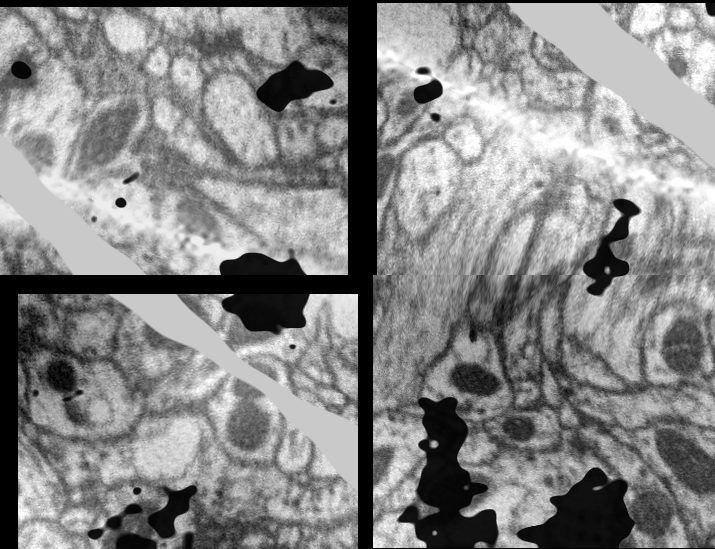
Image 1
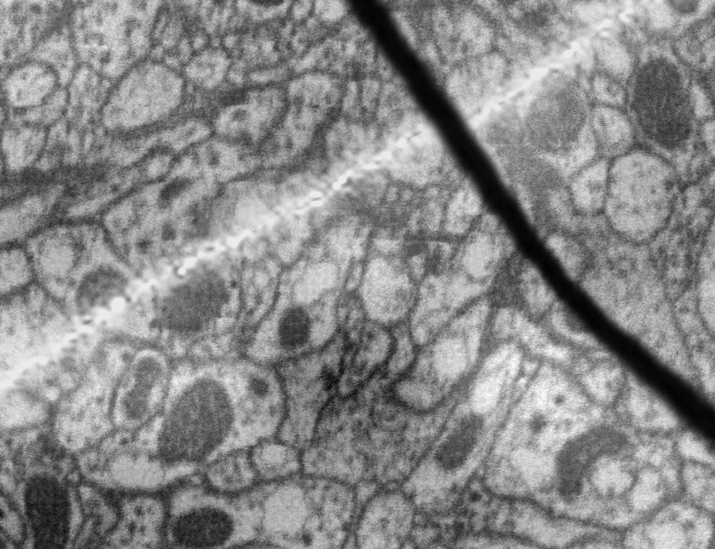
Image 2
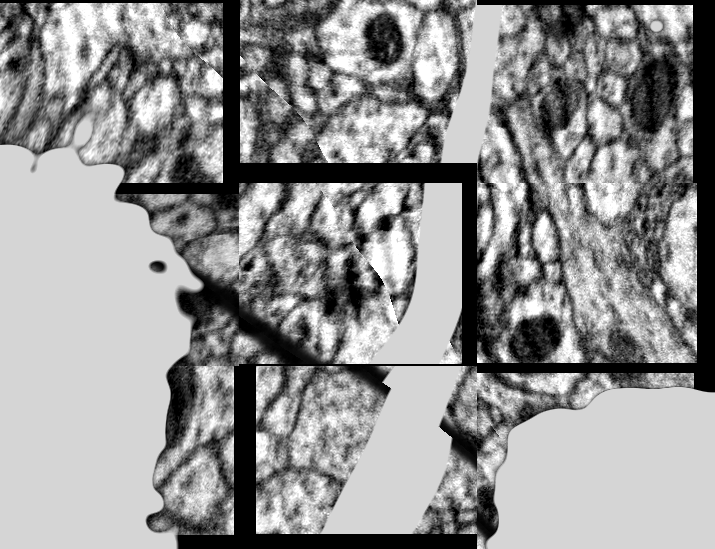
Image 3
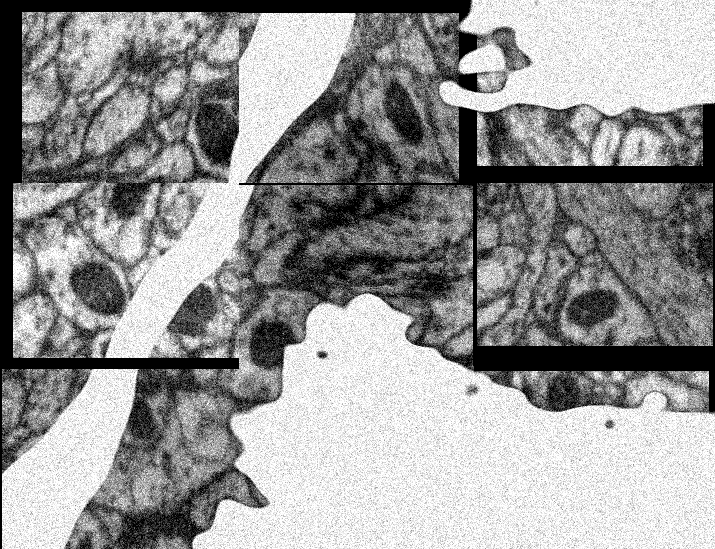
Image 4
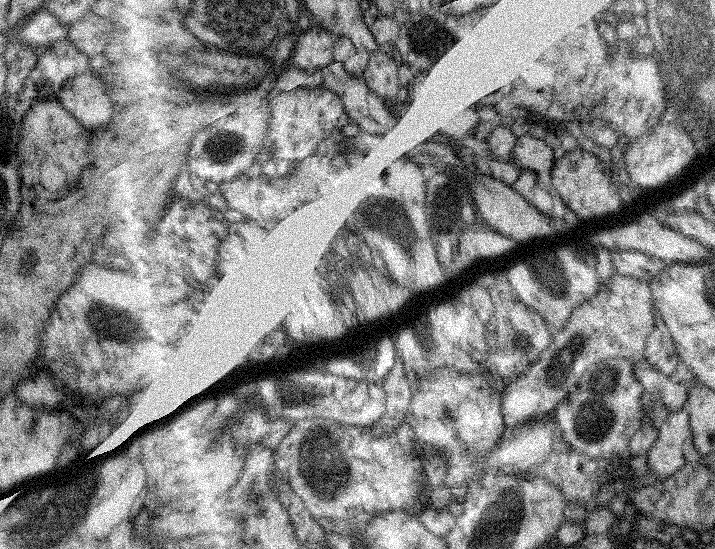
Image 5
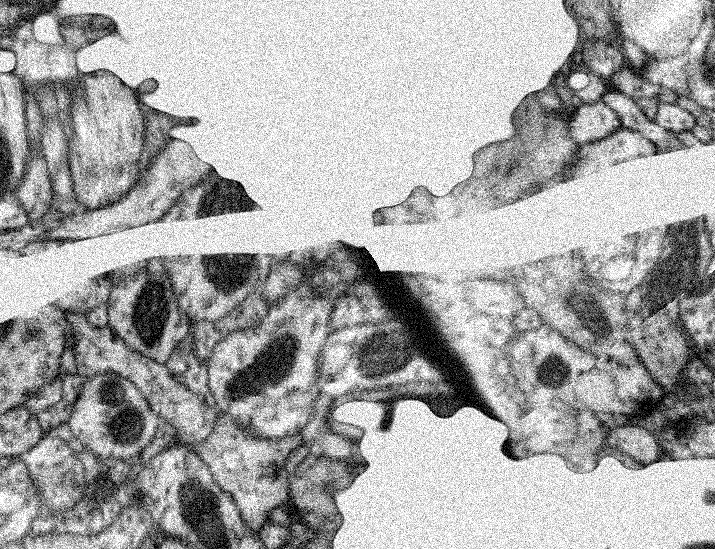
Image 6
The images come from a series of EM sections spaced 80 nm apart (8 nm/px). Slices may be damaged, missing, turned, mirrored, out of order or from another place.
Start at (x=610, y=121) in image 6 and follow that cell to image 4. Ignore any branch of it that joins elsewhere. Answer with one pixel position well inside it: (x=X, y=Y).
(x=603, y=155)

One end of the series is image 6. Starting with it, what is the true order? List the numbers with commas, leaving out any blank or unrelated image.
6, 5, 1, 4, 3, 2

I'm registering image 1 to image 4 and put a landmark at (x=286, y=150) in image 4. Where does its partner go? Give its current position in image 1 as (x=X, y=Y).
(x=74, y=102)

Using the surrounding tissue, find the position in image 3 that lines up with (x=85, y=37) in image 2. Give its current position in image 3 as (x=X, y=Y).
(x=51, y=42)

